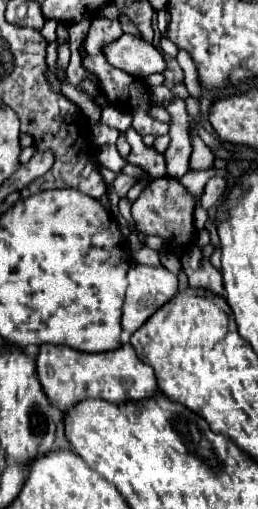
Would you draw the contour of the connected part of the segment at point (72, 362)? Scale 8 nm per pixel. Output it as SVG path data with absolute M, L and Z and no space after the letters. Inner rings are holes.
M128 342L118 350L102 354L88 354L70 346L42 344L40 354L36 358L36 372L40 376L40 384L46 396L62 414L66 414L80 400L86 398L100 398L112 404L122 404L128 400L138 402L160 394L154 370L136 356L134 348Z

